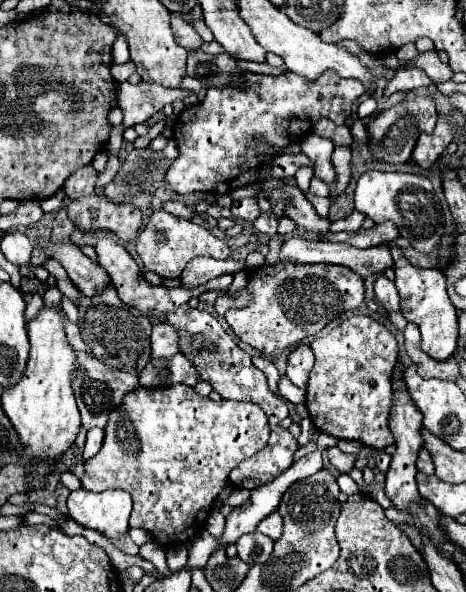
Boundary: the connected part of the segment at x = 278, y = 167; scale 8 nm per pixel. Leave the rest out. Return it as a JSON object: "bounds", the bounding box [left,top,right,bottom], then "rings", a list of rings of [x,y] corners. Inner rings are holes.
{"bounds":[272,153,314,178],"rings":[[[298,153],[298,155],[280,155],[272,163],[272,173],[276,175],[276,178],[291,177],[294,176],[294,171],[298,167],[302,167],[302,165],[314,167],[314,163],[306,155],[302,155],[302,153]]]}

